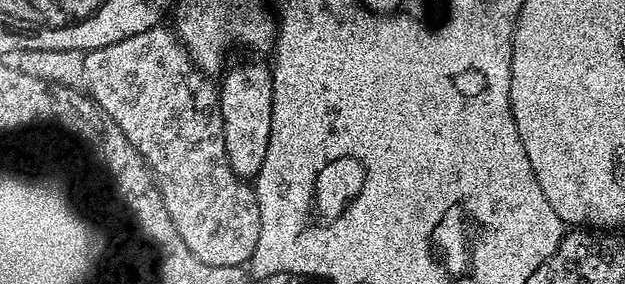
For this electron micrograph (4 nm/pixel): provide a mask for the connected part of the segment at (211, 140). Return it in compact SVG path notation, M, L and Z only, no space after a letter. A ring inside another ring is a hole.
M164 26L148 28L142 34L134 34L130 38L122 38L122 42L114 42L110 46L96 48L93 52L87 53L84 57L84 84L93 100L106 114L118 122L122 134L133 144L144 156L144 162L154 173L159 185L162 198L166 202L166 208L192 208L192 212L200 212L200 216L192 216L192 228L188 228L188 243L192 251L196 248L194 254L202 258L210 266L234 266L235 268L247 265L252 259L254 250L258 246L258 230L260 229L260 211L258 210L258 198L256 189L247 179L234 174L234 170L228 165L228 155L224 145L224 135L222 126L224 119L220 116L220 94L217 85L211 84L209 77L201 72L192 57L185 50L184 45L180 43L175 31L164 29Z

